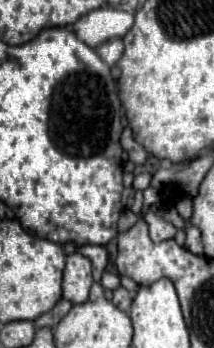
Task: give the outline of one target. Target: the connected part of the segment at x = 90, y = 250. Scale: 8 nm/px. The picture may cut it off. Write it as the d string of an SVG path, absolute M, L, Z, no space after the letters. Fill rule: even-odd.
M84 245L78 251L92 261L92 277L96 283L100 283L100 277L108 265L108 251L102 245Z

